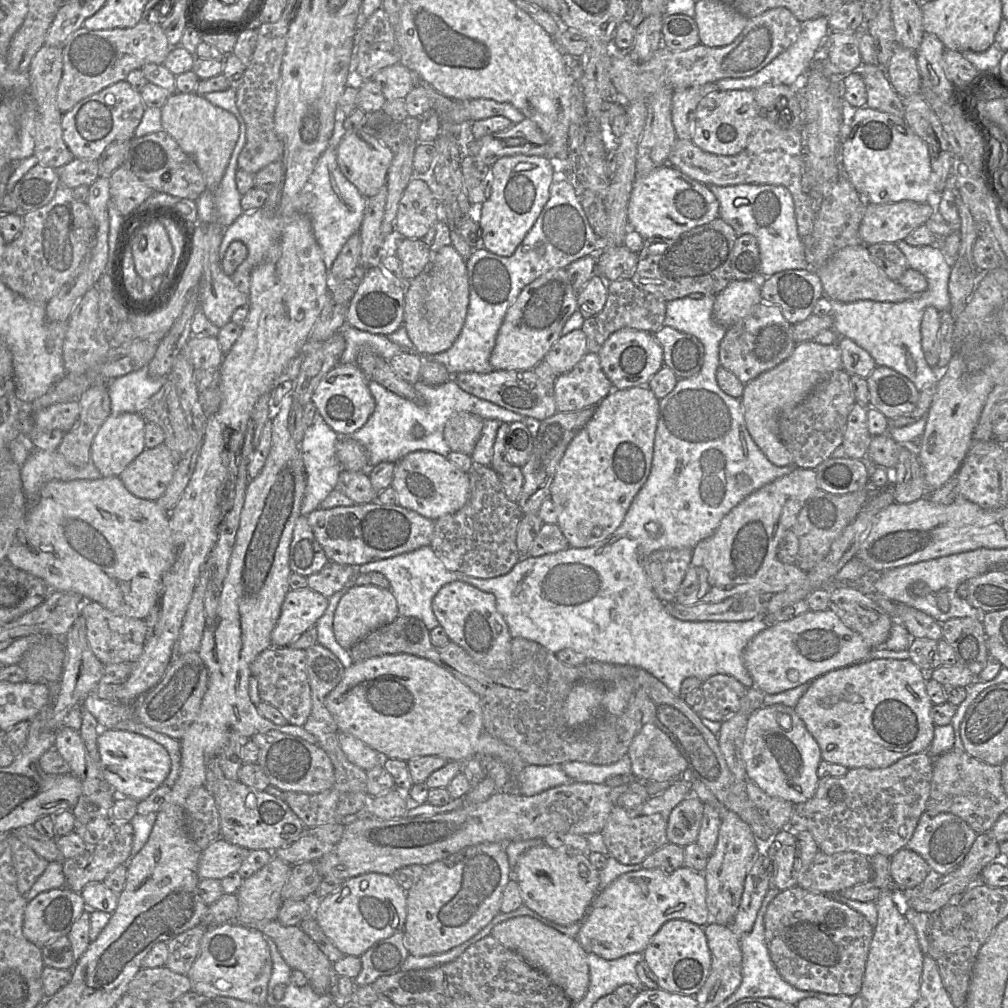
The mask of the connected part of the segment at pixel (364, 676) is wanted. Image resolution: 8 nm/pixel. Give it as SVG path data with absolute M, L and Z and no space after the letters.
M392 654L372 657L359 663L353 663L346 668L339 684L327 695L325 706L337 724L340 732L349 733L377 751L383 758L400 759L408 761L421 756L438 756L448 761L464 762L477 757L477 744L484 733L483 712L479 696L467 685L457 679L446 669L433 661L410 654Z

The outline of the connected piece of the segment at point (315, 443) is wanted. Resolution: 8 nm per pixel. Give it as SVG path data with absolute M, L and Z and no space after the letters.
M316 409L313 423L306 427L303 441L300 445L306 473L306 489L301 504L301 515L307 516L313 510L318 509L320 503L336 488L339 473L343 470L336 456L336 443L340 437L328 426Z

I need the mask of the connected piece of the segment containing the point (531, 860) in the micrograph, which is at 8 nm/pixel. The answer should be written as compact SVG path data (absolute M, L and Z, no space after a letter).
M547 845L525 851L512 869L521 891L523 905L562 926L581 921L599 892L600 870L584 854L569 856L565 849Z

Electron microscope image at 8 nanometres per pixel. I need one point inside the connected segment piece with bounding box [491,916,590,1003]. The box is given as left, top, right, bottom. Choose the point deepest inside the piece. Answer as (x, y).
(560, 957)

